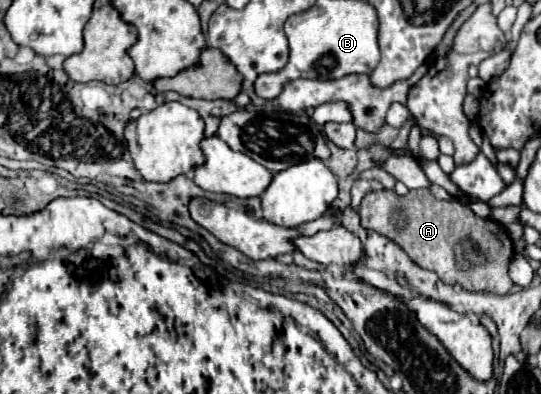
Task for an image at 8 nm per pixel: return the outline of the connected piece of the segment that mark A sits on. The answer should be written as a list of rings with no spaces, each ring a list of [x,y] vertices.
[[[384,189],[368,193],[358,213],[364,229],[376,231],[400,245],[418,267],[436,271],[446,285],[460,285],[466,291],[488,289],[494,295],[506,295],[514,285],[508,277],[514,247],[504,225],[476,217],[462,203],[436,199],[428,189],[412,189],[406,197]]]

